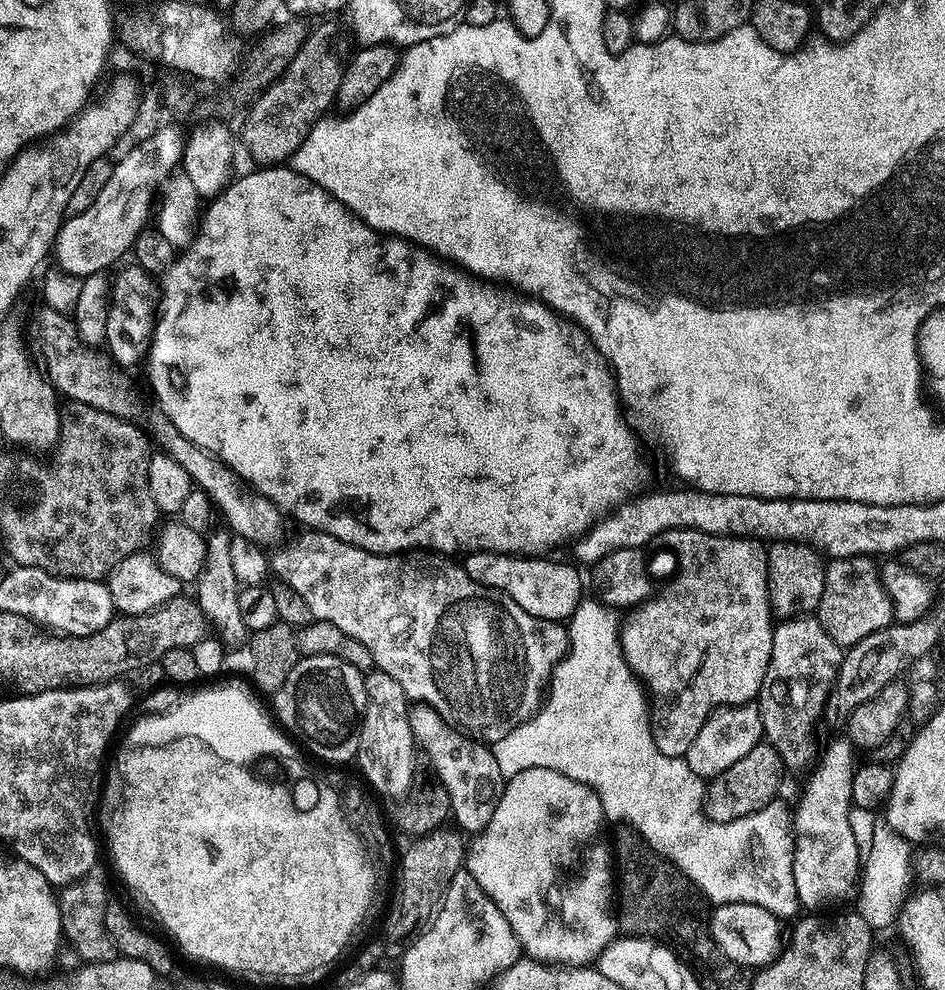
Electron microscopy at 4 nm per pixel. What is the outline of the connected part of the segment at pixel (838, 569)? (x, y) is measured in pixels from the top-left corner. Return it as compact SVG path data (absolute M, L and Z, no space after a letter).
M871 556L832 560L824 570L824 589L815 615L826 634L844 650L892 624L892 603L880 581L877 561Z

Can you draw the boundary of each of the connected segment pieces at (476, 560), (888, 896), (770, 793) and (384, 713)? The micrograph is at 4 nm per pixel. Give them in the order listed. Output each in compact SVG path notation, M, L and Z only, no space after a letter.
M470 552L463 557L462 563L466 574L470 574L474 582L514 598L514 602L518 602L526 614L539 620L567 622L585 595L584 584L580 581L581 569L559 564L552 559L556 558L509 556L506 552Z
M880 822L872 828L872 841L866 844L862 856L860 883L854 901L855 911L866 918L866 926L874 930L888 928L900 919L900 911L904 901L910 895L908 883L914 880L914 862L910 854L909 841L904 840L886 822Z
M762 742L746 754L746 758L738 758L734 766L727 768L722 774L711 777L706 788L704 810L714 822L730 822L743 816L762 810L781 795L780 783L786 777L784 759L774 750L774 746Z
M372 670L365 675L364 689L368 705L360 723L356 766L359 766L369 784L384 796L403 797L415 781L416 756L413 732L410 730L408 695L390 678L390 674Z

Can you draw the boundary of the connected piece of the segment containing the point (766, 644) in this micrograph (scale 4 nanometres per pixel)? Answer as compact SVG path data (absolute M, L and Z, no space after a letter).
M675 528L672 532L663 532L661 536L656 537L654 544L655 547L669 548L676 555L676 577L660 593L657 591L635 610L627 613L628 621L623 621L620 629L620 648L624 651L625 662L630 666L630 670L636 675L636 679L640 681L650 697L652 737L656 743L656 749L667 756L684 758L687 757L690 750L690 742L694 742L698 730L702 730L708 717L717 708L731 708L733 704L750 704L759 697L760 687L766 678L766 670L770 666L774 627L772 603L768 600L768 554L765 545L759 540L742 536L715 536L693 528Z

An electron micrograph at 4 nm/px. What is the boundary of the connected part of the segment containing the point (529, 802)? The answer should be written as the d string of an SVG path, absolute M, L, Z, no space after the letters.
M531 768L522 770L511 777L504 785L498 806L494 810L494 818L475 837L476 840L466 848L466 870L482 886L484 893L498 906L498 910L510 922L510 930L520 940L520 947L531 959L543 960L545 964L557 966L588 966L599 961L602 950L618 936L618 920L614 915L614 857L610 851L609 841L604 840L606 821L602 802L598 794L582 782L574 782L574 778L566 778L566 774L558 774L558 770L549 768Z

